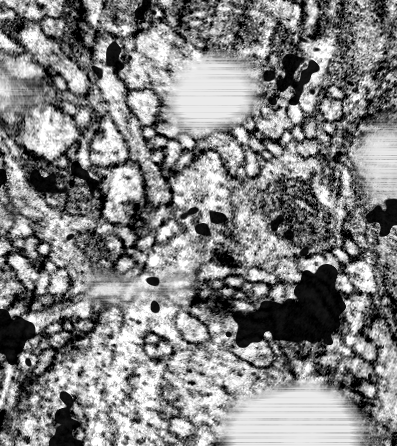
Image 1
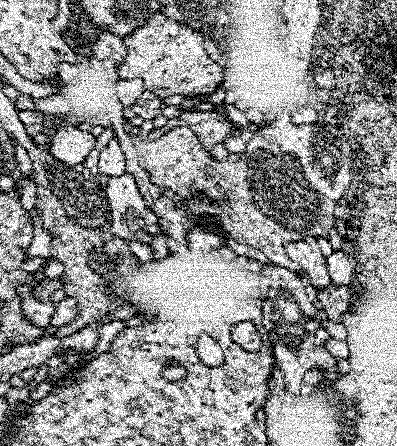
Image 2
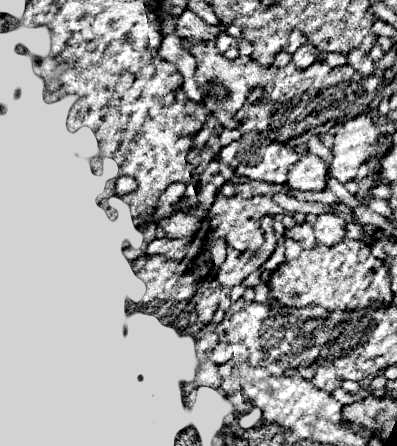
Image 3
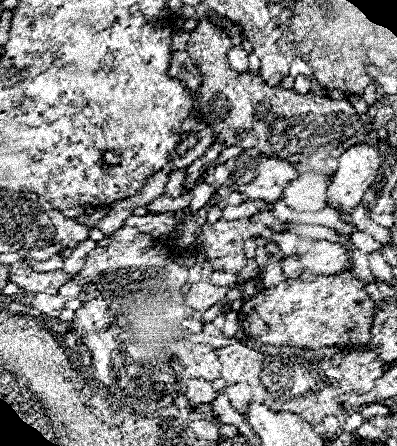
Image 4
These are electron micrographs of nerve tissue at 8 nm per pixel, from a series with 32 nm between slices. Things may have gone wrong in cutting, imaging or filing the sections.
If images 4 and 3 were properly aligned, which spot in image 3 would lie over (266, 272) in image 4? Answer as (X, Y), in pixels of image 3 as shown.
(287, 244)

